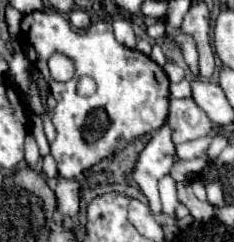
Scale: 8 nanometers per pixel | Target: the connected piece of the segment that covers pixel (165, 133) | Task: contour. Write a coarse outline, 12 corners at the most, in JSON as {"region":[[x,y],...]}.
{"region":[[165,123],[139,153],[133,179],[161,213],[157,183],[175,163]]}

